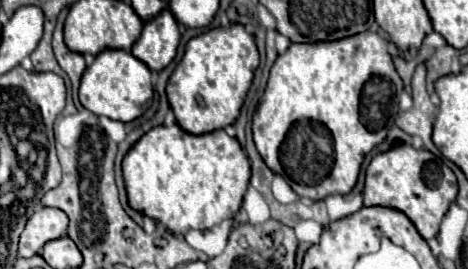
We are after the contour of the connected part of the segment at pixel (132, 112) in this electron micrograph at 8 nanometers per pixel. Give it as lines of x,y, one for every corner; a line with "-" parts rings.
106,48
96,54
94,62
82,74
80,102
94,114
108,116
120,122
130,122
138,118
152,102
152,72
142,60
134,58
132,52

